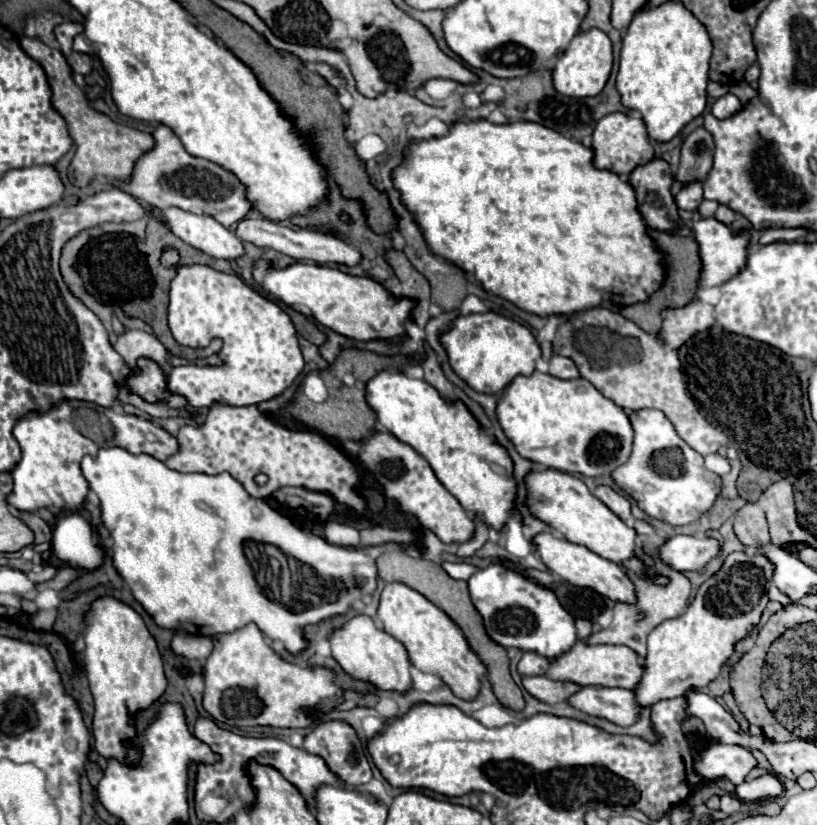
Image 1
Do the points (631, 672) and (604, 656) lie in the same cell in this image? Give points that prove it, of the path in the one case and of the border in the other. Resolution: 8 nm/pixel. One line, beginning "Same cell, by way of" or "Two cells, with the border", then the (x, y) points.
Same cell, by way of (616, 672)

